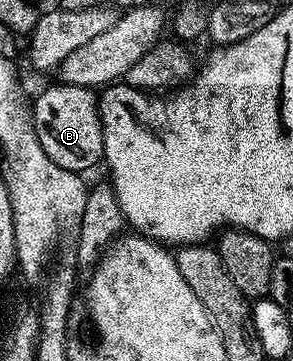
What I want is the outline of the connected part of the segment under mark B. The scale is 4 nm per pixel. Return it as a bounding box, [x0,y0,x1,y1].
[33,82,103,174]

